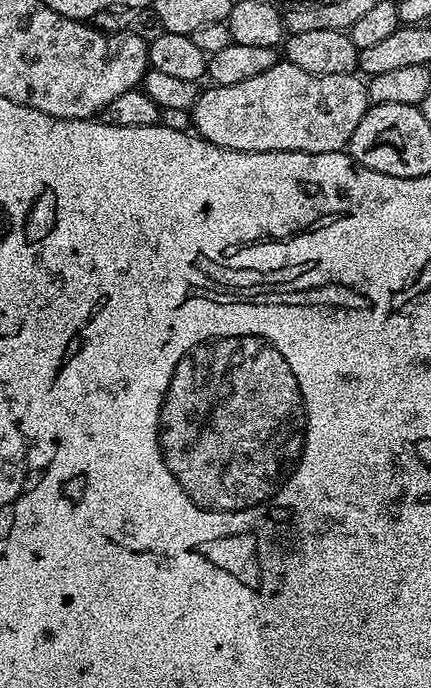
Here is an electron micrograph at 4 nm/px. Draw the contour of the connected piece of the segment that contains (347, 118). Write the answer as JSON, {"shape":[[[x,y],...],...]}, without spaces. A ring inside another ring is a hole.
{"shape":[[[277,62],[266,74],[258,74],[258,78],[234,86],[205,87],[190,111],[192,128],[219,148],[239,152],[338,152],[347,149],[369,107],[368,90],[359,75],[315,76],[293,64]]]}

